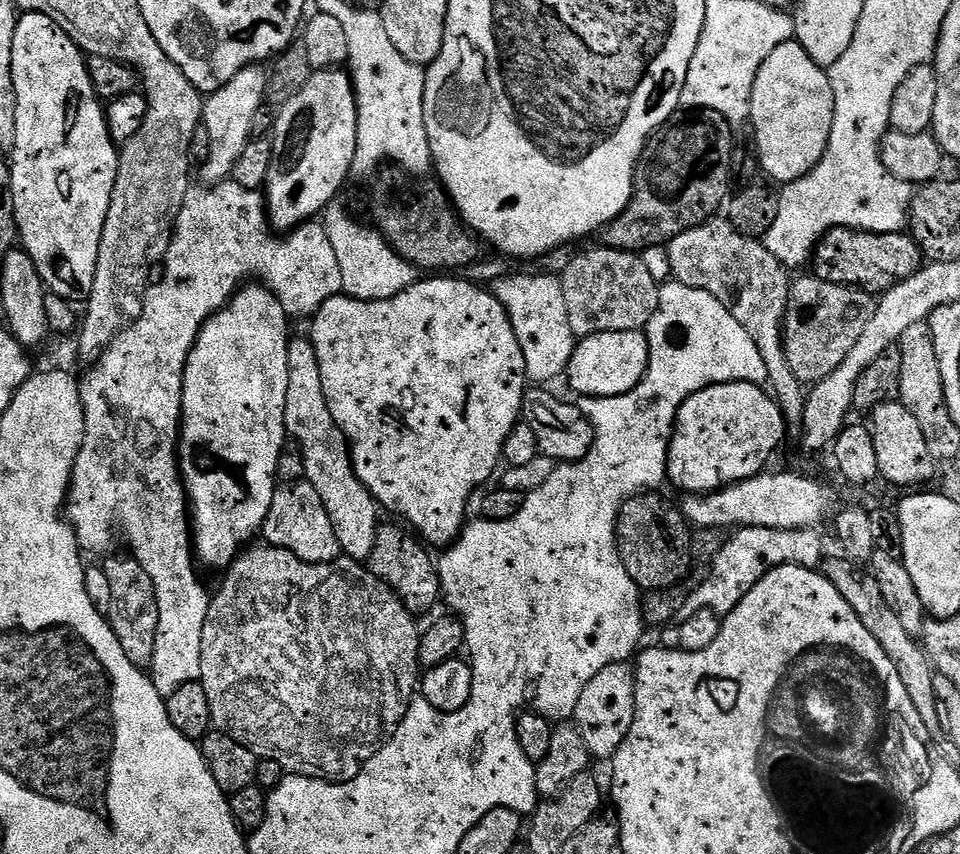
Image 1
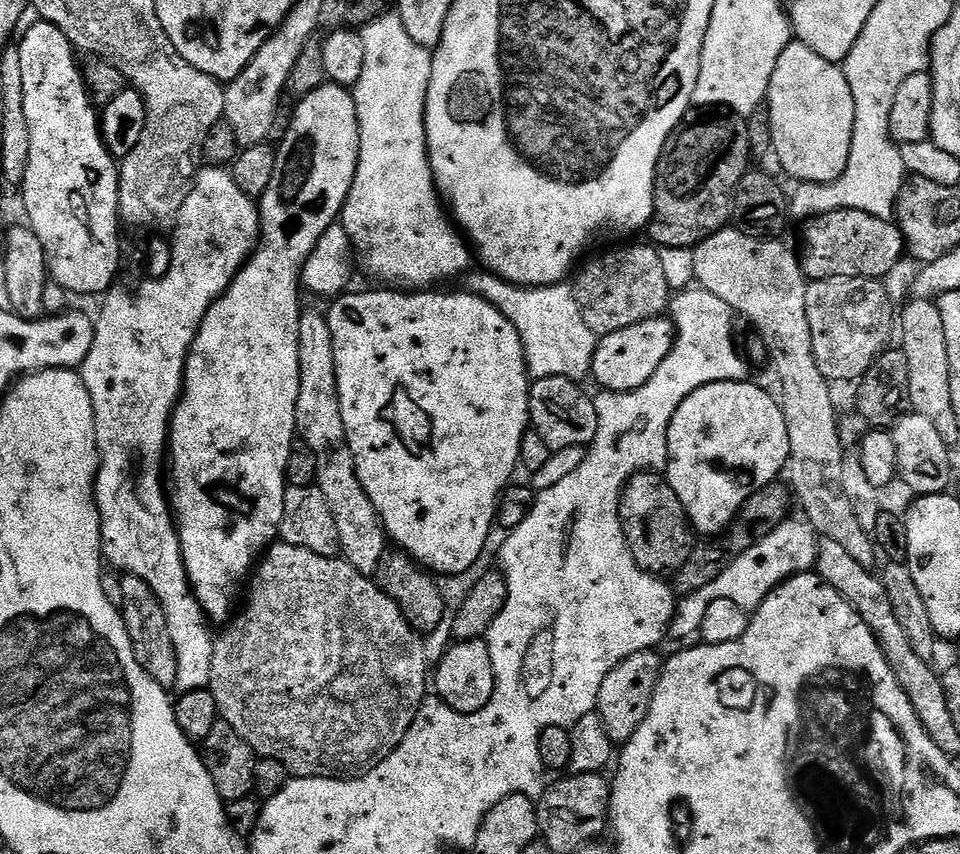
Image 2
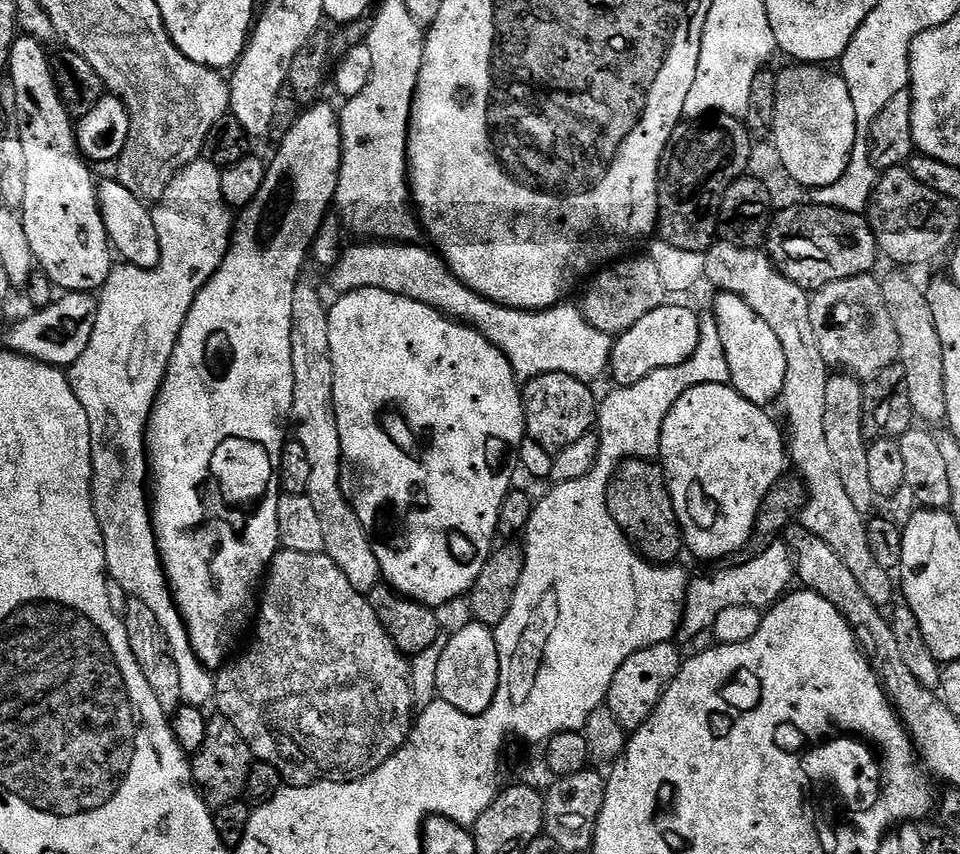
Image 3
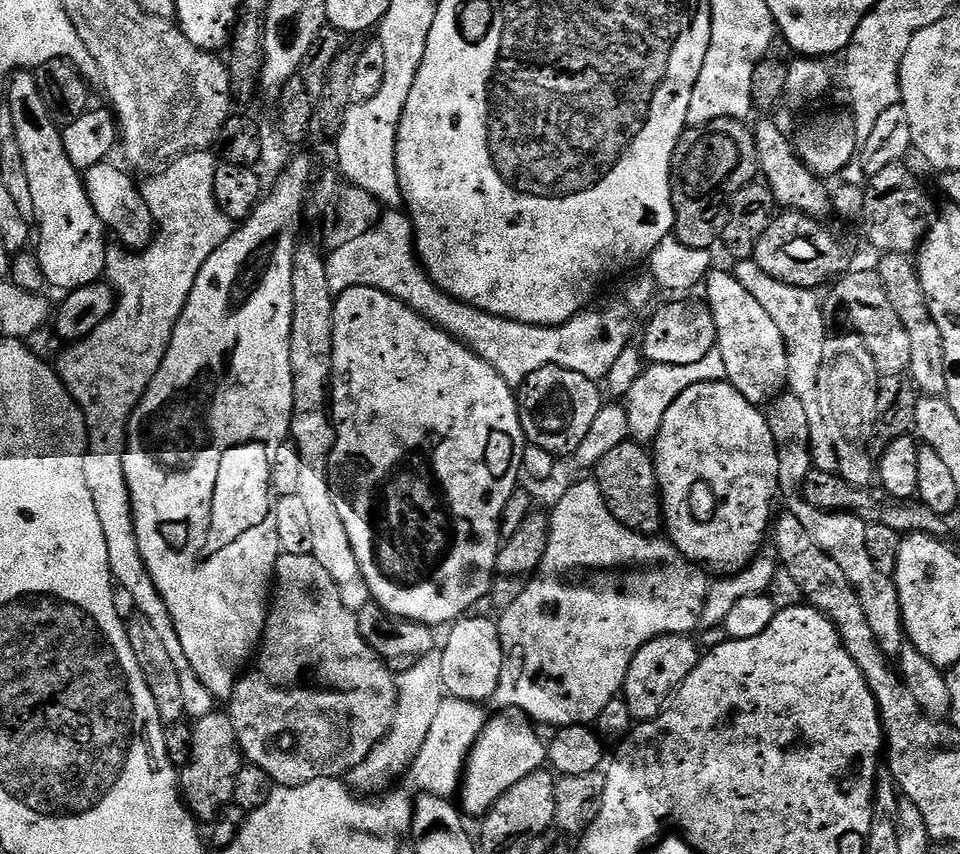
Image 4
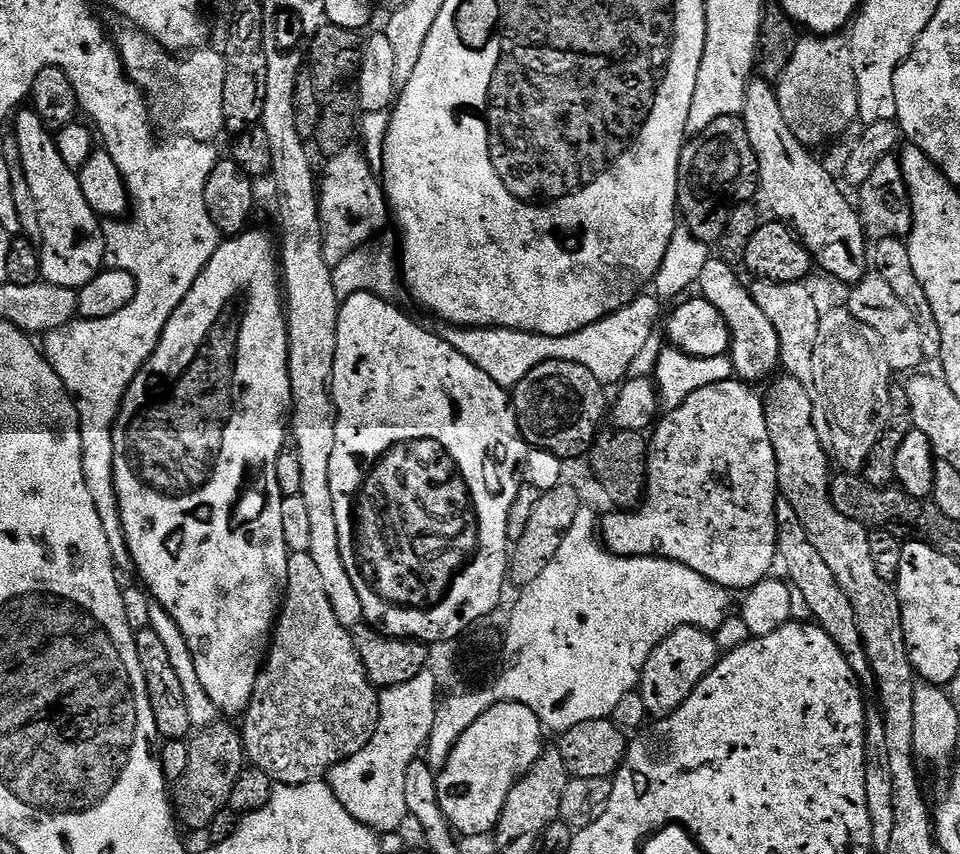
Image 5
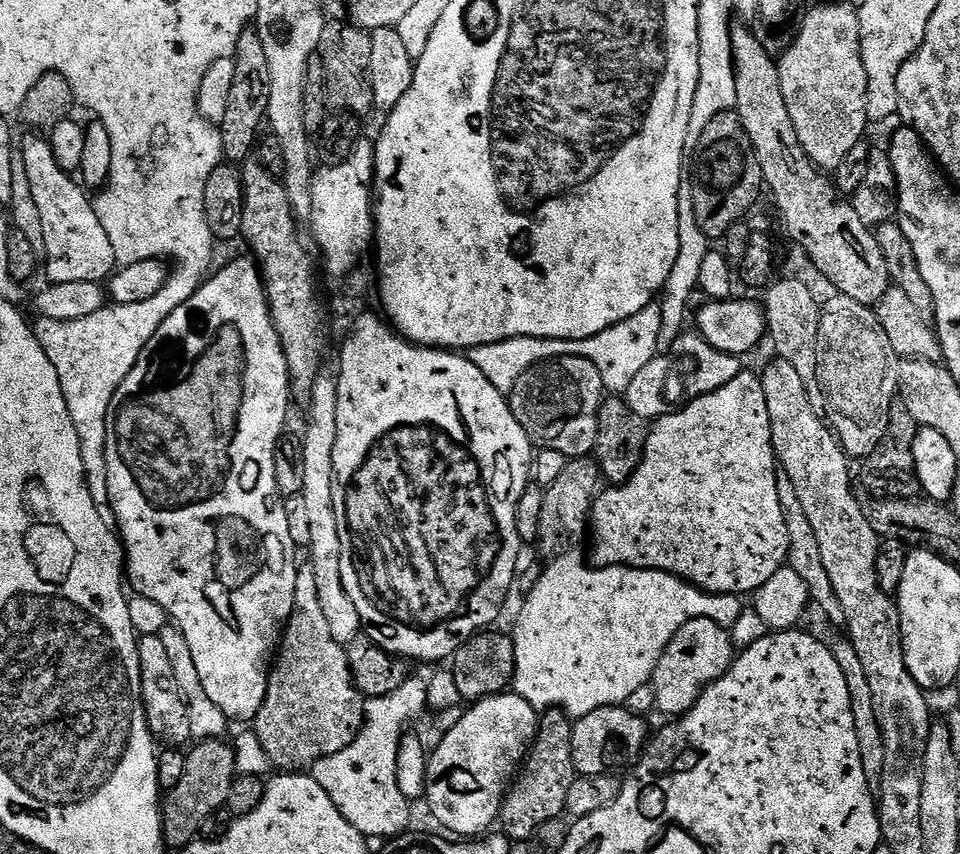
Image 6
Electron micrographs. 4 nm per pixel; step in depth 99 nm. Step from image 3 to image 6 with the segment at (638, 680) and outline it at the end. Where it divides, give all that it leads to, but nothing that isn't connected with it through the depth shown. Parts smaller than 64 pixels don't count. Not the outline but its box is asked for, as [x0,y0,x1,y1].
[650,618,738,718]

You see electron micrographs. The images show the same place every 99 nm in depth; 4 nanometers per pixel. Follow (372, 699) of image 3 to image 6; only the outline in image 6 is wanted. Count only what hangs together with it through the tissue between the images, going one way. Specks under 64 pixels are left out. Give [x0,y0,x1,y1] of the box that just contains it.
[254,563,365,769]

